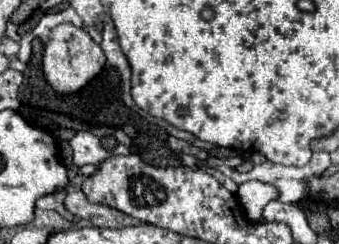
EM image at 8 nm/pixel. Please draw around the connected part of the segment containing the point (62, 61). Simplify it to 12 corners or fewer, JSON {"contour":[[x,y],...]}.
{"contour":[[62,23],[44,49],[54,91],[76,93],[102,71],[102,47]]}

